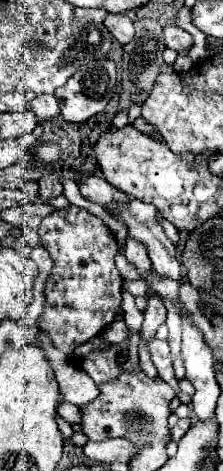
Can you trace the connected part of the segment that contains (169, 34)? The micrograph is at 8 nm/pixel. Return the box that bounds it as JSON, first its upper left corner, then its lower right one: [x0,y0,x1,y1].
[164,24,192,52]

